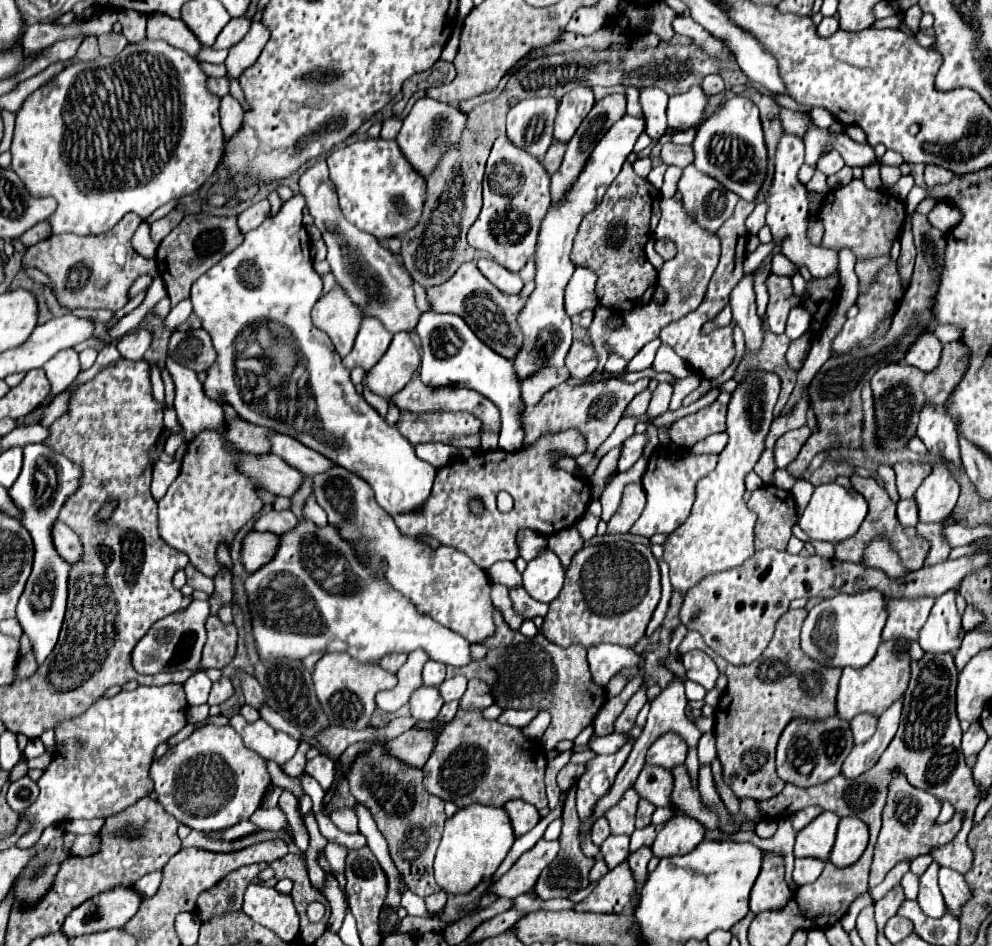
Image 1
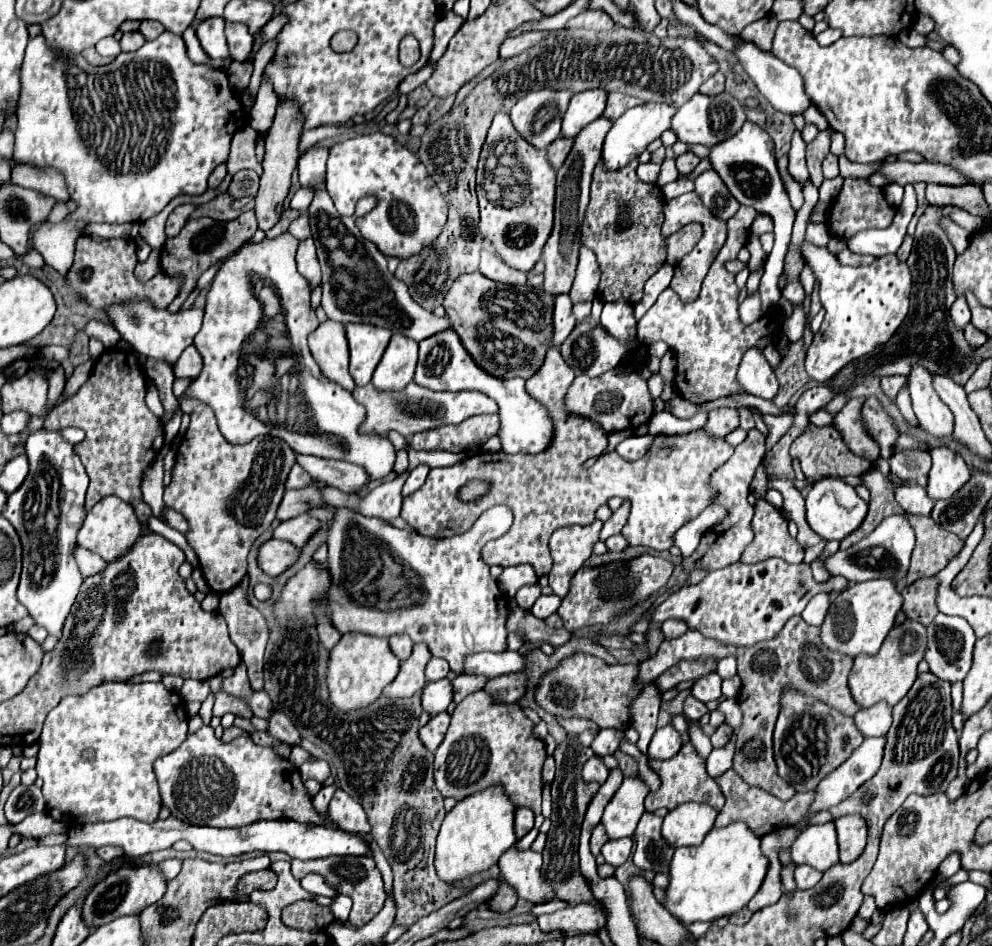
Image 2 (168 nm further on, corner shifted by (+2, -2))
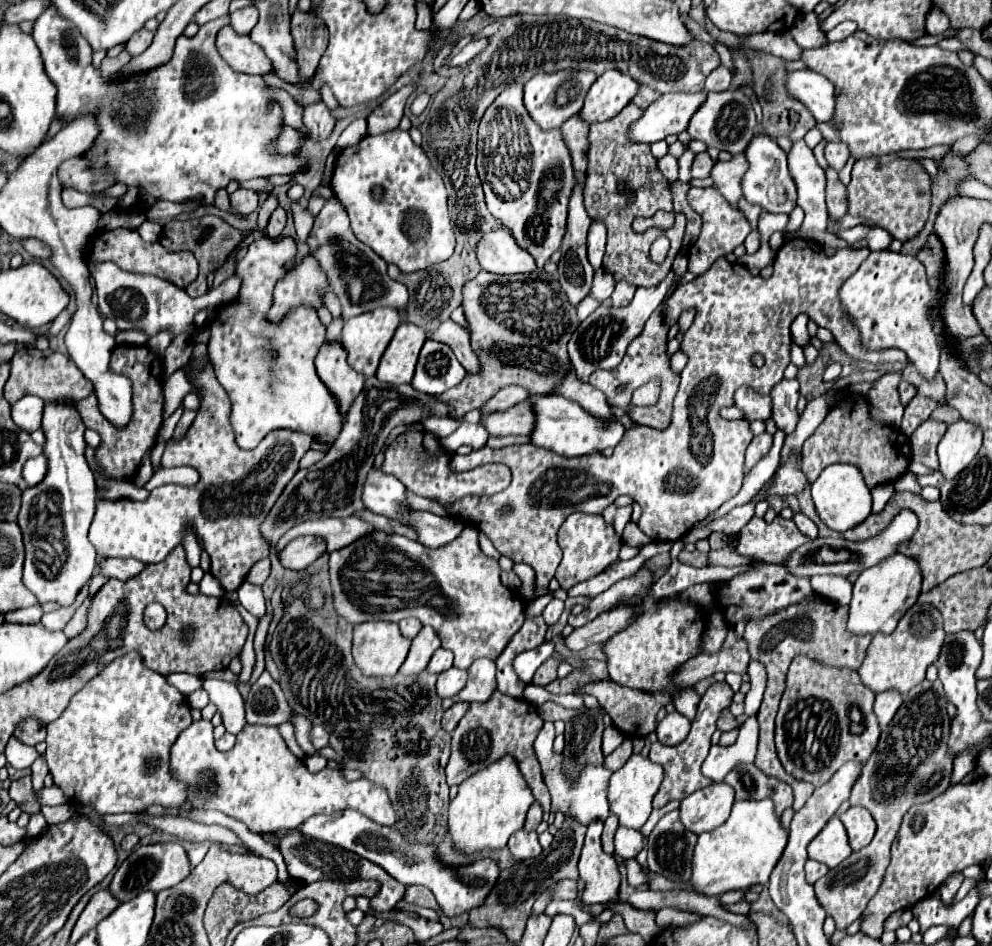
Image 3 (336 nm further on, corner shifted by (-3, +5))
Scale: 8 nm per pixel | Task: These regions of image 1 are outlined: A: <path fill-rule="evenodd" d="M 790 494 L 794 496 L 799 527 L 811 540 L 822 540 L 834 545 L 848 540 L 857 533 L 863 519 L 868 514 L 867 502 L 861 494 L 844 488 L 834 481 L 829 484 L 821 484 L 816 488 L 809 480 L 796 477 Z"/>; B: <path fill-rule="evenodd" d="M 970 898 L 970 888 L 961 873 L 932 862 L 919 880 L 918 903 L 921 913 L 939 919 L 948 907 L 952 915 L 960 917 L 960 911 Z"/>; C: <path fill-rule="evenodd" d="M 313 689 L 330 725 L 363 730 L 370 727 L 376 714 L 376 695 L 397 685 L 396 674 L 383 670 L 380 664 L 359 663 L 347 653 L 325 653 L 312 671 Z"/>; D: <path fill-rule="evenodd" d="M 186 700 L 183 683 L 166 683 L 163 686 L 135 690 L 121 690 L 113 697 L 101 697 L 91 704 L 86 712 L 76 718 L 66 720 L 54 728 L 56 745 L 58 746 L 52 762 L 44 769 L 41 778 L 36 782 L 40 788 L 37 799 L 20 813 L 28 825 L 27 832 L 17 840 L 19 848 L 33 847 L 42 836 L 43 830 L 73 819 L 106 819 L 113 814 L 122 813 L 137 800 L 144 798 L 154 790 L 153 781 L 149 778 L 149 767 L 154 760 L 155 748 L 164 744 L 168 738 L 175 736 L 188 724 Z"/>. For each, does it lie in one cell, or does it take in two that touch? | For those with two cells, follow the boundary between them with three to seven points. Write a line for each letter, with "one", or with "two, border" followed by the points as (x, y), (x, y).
A: two, border (815, 487), (808, 502), (800, 517)
B: two, border (940, 867), (937, 872), (937, 883), (946, 906)
C: one
D: one

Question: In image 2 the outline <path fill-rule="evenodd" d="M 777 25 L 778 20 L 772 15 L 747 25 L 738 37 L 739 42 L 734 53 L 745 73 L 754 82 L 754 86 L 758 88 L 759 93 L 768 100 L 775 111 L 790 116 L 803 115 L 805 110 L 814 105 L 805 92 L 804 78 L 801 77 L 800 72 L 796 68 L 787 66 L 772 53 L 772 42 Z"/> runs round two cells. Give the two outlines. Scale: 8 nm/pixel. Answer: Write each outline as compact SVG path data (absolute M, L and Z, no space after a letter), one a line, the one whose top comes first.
M772 15L757 20L744 28L739 40L746 40L755 44L759 50L763 52L772 53L772 42L776 33L778 20L773 18Z
M739 40L736 50L736 59L744 68L745 73L754 82L754 86L758 88L759 93L768 100L773 109L783 114L795 116L802 114L808 110L810 106L814 106L811 98L805 92L804 78L800 72L791 66L787 66L783 61L779 60L773 53L763 52L759 50L755 44Z

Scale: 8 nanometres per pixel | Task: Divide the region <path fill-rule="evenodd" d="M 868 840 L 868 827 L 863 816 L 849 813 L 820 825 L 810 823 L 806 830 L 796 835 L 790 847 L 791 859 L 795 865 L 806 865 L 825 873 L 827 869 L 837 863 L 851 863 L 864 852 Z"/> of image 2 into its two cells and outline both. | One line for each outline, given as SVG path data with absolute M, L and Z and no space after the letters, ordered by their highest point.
M849 813L834 819L838 838L840 863L851 863L864 852L868 840L868 827L863 816Z
M834 821L820 825L810 823L806 830L796 835L790 852L795 865L812 866L822 873L834 864L840 863Z

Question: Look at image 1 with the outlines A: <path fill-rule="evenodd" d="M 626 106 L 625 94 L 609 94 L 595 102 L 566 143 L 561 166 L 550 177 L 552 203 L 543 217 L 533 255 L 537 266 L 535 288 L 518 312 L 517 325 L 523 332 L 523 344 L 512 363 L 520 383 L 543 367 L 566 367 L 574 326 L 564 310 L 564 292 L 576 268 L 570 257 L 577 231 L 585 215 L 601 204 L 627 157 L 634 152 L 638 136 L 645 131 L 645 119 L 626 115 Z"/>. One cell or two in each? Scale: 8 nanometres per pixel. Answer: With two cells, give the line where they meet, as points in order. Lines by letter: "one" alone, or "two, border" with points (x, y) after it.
A: two, border (626, 115), (623, 115), (592, 148), (576, 180), (564, 195), (552, 201)

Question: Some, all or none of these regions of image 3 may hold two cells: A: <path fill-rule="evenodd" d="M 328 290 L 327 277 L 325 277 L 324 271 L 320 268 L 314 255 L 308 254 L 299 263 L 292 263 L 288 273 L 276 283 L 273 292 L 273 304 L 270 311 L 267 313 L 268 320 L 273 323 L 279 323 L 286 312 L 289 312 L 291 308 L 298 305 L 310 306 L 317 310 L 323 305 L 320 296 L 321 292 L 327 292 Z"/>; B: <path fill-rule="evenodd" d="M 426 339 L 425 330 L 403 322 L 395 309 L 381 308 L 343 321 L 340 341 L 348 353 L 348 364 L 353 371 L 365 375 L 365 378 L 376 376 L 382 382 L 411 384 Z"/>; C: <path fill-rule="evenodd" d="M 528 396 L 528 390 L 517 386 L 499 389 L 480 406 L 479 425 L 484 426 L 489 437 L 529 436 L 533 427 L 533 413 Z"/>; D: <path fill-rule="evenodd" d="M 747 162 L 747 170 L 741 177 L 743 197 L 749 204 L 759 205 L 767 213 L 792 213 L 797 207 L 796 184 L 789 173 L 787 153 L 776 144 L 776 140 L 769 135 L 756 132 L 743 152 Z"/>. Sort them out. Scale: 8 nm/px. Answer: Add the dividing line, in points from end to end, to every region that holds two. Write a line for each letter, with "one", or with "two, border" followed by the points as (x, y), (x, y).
A: one
B: two, border (402, 321), (395, 329), (379, 358), (375, 375)
C: two, border (526, 400), (516, 402), (503, 410), (481, 414)
D: one

